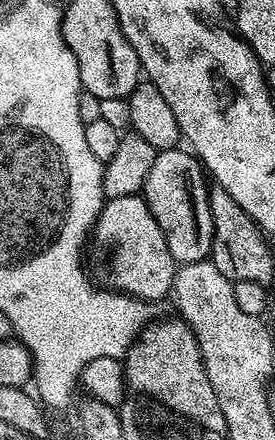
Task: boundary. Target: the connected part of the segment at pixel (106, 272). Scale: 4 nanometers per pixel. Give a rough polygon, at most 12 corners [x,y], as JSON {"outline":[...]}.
{"outline":[[140,194],[105,201],[86,243],[101,287],[153,304],[178,269]]}

